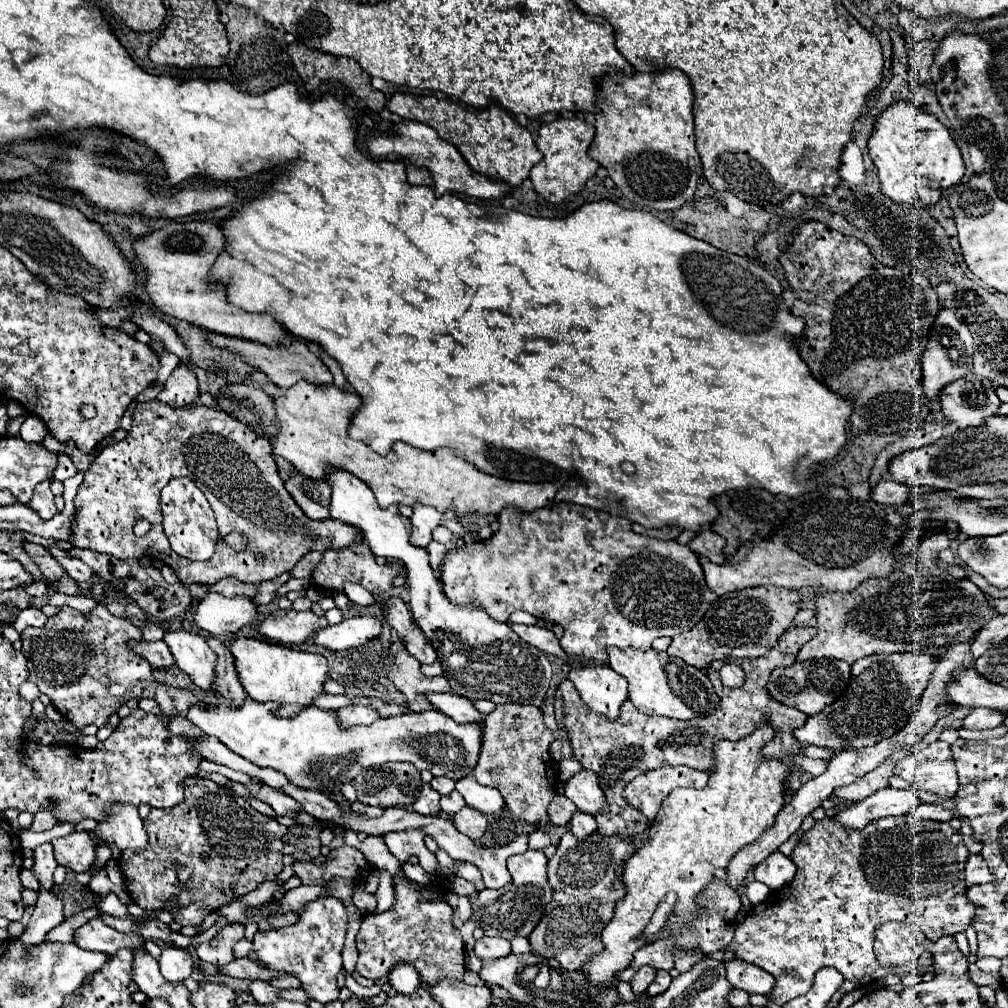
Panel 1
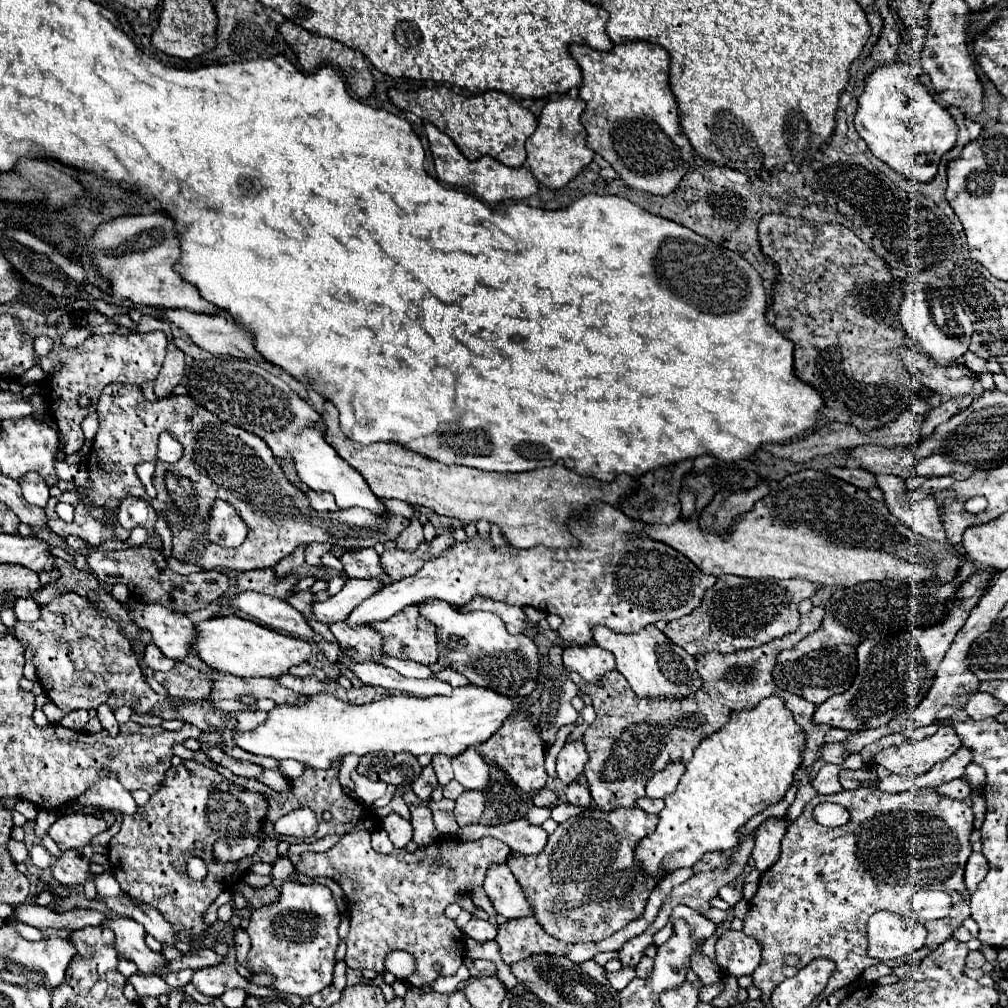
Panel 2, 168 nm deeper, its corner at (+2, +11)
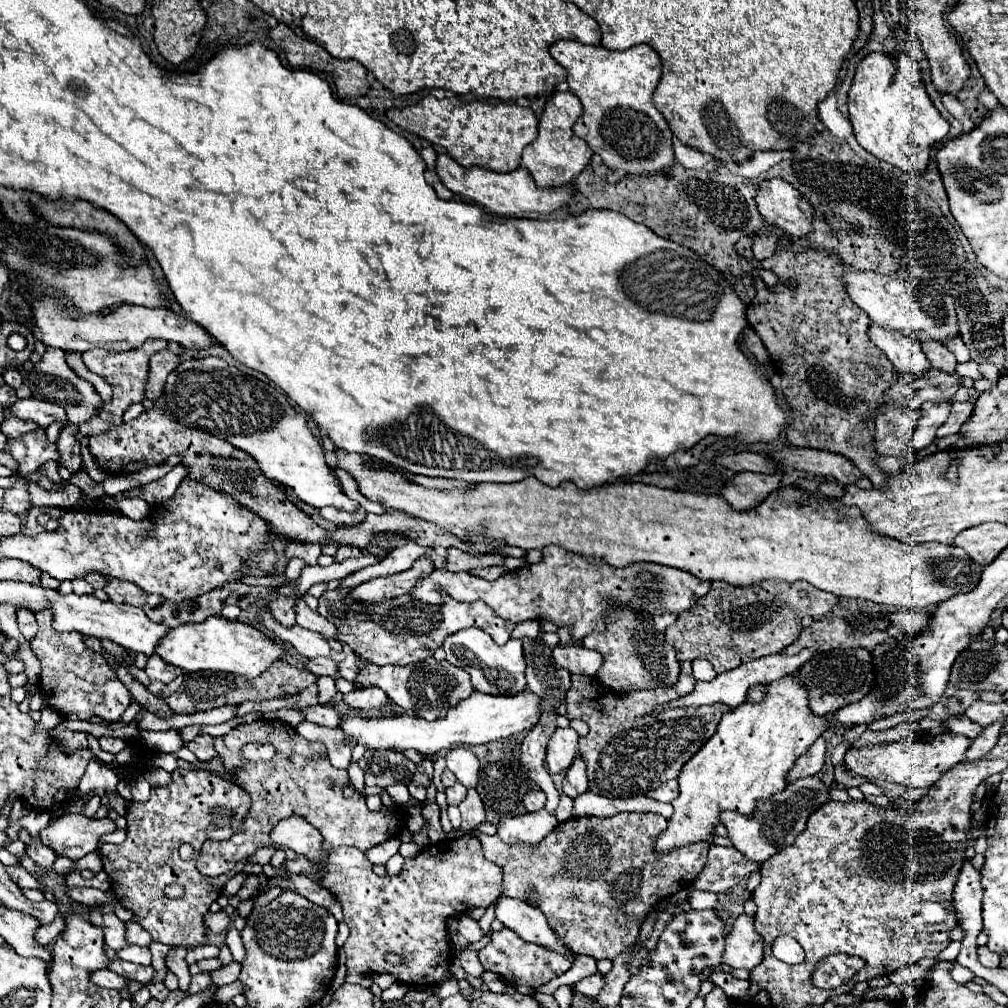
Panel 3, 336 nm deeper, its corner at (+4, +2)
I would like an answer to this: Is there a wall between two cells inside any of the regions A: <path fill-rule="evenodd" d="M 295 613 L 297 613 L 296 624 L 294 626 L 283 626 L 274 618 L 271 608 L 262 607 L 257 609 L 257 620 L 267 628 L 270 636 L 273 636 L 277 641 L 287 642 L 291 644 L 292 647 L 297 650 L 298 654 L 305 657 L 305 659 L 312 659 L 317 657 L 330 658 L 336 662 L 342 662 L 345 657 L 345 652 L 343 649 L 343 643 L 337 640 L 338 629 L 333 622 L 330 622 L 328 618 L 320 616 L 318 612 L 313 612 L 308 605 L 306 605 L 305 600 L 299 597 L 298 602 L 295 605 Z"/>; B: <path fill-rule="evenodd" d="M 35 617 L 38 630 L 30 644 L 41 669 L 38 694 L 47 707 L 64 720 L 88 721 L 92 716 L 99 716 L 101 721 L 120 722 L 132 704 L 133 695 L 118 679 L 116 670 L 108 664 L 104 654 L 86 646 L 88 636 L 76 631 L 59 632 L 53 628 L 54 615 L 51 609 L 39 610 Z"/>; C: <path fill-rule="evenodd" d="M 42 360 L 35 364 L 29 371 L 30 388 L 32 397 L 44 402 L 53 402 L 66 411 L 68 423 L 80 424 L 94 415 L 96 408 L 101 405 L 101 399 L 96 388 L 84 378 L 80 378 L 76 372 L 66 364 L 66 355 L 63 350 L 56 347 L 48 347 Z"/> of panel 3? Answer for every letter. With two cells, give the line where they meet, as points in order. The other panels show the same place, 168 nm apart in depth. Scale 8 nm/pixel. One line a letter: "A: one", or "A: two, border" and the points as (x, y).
A: two, border (296, 624), (312, 629), (324, 637), (336, 639)
B: one
C: one

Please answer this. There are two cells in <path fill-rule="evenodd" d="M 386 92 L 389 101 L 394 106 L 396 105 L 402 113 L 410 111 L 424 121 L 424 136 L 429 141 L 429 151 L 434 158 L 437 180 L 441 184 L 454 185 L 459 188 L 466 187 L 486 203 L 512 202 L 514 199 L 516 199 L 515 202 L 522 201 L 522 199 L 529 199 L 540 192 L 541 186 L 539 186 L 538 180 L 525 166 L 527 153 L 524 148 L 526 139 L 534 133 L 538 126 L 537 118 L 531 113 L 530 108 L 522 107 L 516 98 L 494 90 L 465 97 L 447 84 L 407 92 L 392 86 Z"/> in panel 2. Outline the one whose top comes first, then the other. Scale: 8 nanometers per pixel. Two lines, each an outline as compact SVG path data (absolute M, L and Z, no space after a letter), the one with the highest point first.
M447 84L407 92L392 86L386 92L389 101L394 106L396 105L402 113L410 111L420 117L422 121L435 125L442 133L448 135L469 161L489 155L507 167L525 166L526 139L534 133L538 123L530 108L522 107L516 98L494 90L465 97Z
M424 122L423 124L424 136L429 141L429 151L434 158L437 180L441 184L454 185L454 187L459 188L466 187L466 189L476 193L482 199L481 201L486 201L486 203L512 202L514 199L516 199L515 202L522 201L522 199L529 199L540 192L541 186L539 186L538 180L534 178L527 166L507 167L507 165L499 163L496 159L489 157L489 155L483 155L480 159L469 161L462 155L457 145L448 135L442 133L431 123Z

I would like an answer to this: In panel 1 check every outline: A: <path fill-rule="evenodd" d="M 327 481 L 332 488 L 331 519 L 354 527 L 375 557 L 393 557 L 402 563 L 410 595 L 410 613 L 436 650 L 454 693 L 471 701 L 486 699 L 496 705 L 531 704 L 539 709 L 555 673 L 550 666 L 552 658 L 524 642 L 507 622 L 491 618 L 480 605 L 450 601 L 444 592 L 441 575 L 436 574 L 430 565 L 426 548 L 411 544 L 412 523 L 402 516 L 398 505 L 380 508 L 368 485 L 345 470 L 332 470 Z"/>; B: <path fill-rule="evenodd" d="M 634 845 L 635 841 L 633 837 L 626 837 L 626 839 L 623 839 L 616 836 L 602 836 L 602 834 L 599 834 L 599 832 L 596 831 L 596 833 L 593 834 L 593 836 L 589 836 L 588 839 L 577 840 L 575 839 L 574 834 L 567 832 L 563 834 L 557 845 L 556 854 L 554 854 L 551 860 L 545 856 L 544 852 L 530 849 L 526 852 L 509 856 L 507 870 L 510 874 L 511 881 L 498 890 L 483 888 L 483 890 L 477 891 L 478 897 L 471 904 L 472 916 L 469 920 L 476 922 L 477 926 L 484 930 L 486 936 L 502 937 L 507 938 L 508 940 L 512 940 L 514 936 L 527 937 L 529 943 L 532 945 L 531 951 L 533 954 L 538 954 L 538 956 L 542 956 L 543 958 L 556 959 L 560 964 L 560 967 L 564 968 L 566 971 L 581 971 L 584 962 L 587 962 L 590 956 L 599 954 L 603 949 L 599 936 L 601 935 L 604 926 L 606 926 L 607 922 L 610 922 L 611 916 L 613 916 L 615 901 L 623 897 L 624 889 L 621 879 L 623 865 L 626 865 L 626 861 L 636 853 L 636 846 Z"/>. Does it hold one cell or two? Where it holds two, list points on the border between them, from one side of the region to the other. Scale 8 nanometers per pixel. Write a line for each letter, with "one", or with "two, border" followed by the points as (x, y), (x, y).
A: one
B: two, border (549, 860), (546, 872), (552, 890), (552, 898), (544, 914), (527, 937)

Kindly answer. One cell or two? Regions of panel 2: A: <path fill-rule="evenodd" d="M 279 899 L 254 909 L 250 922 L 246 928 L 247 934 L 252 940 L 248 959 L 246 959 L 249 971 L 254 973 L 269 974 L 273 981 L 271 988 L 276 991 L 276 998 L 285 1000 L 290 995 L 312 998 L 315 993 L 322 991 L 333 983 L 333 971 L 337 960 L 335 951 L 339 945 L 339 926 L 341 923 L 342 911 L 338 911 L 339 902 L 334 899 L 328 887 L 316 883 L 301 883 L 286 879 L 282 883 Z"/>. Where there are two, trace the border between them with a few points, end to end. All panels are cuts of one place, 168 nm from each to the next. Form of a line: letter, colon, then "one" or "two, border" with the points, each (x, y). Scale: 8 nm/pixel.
A: one

